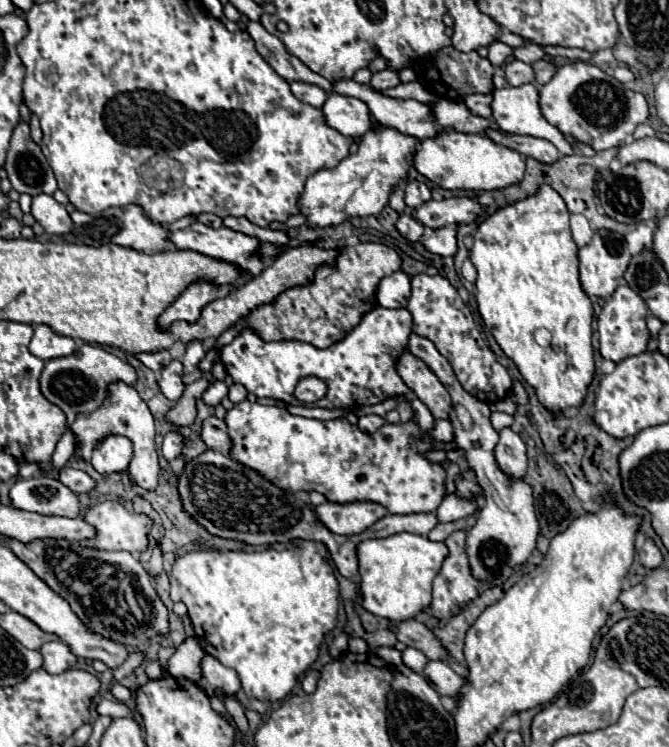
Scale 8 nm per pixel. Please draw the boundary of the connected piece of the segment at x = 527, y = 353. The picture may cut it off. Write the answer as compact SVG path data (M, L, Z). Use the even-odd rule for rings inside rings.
M541 184L535 194L499 208L479 224L469 258L477 268L477 306L483 322L501 350L517 364L523 378L537 390L543 406L549 410L581 406L595 370L591 348L593 306L579 282L577 244L569 230L569 210L563 198L547 184ZM539 328L547 328L553 334L549 346L539 346L535 342L535 332Z

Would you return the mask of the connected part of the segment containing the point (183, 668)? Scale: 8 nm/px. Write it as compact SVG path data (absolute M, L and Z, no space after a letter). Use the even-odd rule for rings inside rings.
M185 638L171 658L167 660L167 672L175 678L187 678L193 682L201 680L201 660L205 658L203 648L197 644L195 638Z

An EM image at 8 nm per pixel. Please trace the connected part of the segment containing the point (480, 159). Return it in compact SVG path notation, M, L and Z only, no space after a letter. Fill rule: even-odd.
M439 130L435 138L425 138L421 140L419 150L413 154L413 164L419 174L435 182L437 186L445 190L501 190L513 184L519 184L525 174L525 158L519 152L513 152L511 148L505 148L487 136L477 136L477 134L461 134L457 130Z

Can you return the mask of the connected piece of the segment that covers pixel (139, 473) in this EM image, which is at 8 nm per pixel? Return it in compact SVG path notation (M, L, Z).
M121 380L111 382L107 388L107 396L103 400L103 404L89 412L89 414L81 414L73 420L73 424L69 426L73 436L75 436L75 458L81 458L83 462L91 462L93 456L93 448L105 438L105 436L125 436L133 442L133 460L131 460L131 478L145 490L153 490L157 486L157 478L159 478L159 460L157 460L157 452L155 452L155 424L153 424L153 414L149 410L149 406L143 402L143 398L139 396L139 392L131 386L125 384Z

